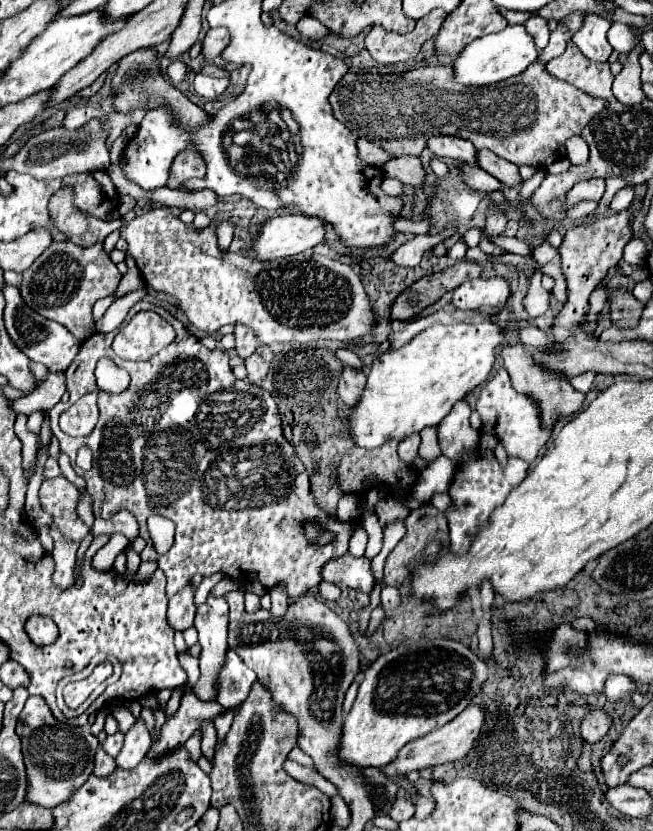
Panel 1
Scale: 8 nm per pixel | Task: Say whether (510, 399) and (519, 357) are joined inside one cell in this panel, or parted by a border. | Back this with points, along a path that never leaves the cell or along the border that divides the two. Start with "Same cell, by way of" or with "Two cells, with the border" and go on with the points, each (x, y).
Two cells, with the border (504, 367), (507, 373), (509, 373), (512, 386), (519, 393), (530, 395), (538, 401), (541, 408), (542, 422), (546, 426), (553, 424)

